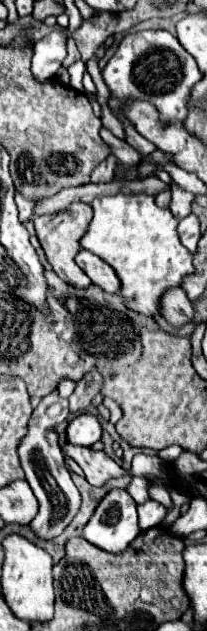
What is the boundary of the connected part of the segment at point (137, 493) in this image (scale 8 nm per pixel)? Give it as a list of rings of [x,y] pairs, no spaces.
[[[133,477],[131,479],[131,485],[127,487],[127,493],[137,501],[137,503],[143,503],[143,501],[147,501],[149,499],[149,487],[153,485],[153,483],[159,483],[159,485],[167,485],[165,483],[165,479],[157,479],[157,481],[149,481],[147,477]]]

